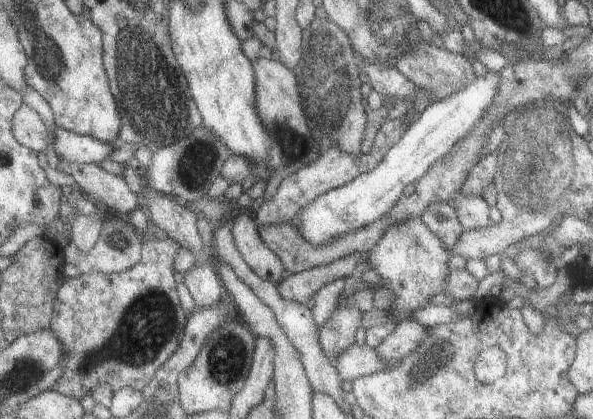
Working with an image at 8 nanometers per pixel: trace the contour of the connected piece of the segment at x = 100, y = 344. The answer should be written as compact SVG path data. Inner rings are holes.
M164 238L162 242L142 242L140 260L118 274L82 274L76 278L66 278L66 282L58 288L54 296L54 310L50 320L52 334L60 340L64 348L64 372L52 386L54 392L60 392L70 398L82 398L88 390L100 382L110 386L110 392L120 388L132 388L142 392L144 386L154 378L154 372L176 352L186 316L180 300L178 300L178 282L172 278L174 272L174 256L182 246L172 240Z

